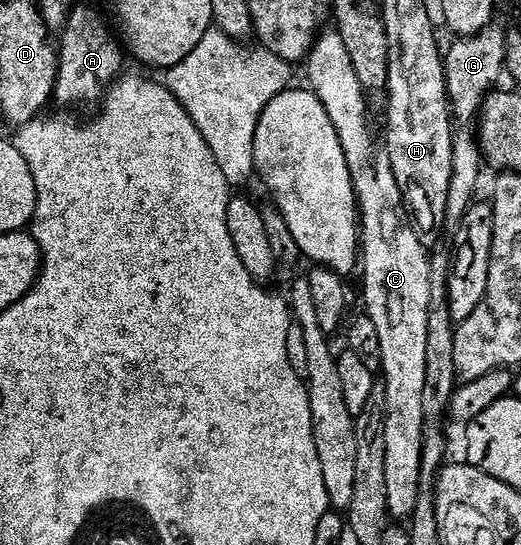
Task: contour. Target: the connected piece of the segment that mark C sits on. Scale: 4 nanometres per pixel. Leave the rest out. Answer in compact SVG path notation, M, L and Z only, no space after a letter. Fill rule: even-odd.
M330 28L319 33L317 43L305 59L306 78L309 89L314 91L314 95L324 104L324 112L328 112L328 118L332 120L332 126L336 128L336 134L340 136L340 144L344 148L344 158L348 160L350 169L350 179L354 185L354 195L358 197L358 213L360 215L360 275L362 274L362 294L366 297L365 317L376 324L376 332L380 332L380 356L382 357L381 377L384 376L386 387L386 423L384 424L384 472L386 474L386 486L388 488L388 508L390 517L394 520L410 520L416 512L416 504L420 493L420 468L422 467L422 449L424 448L424 428L426 427L426 417L424 416L424 379L427 370L427 349L428 349L428 308L432 300L432 284L430 276L430 254L426 250L427 243L421 234L418 233L408 211L406 203L402 201L400 184L396 184L396 176L390 170L390 161L385 156L374 155L374 138L370 135L370 118L366 115L366 101L368 95L366 89L360 84L360 76L356 76L356 68L352 68L352 59L348 57L348 48L344 48L344 40L338 35L337 29Z

